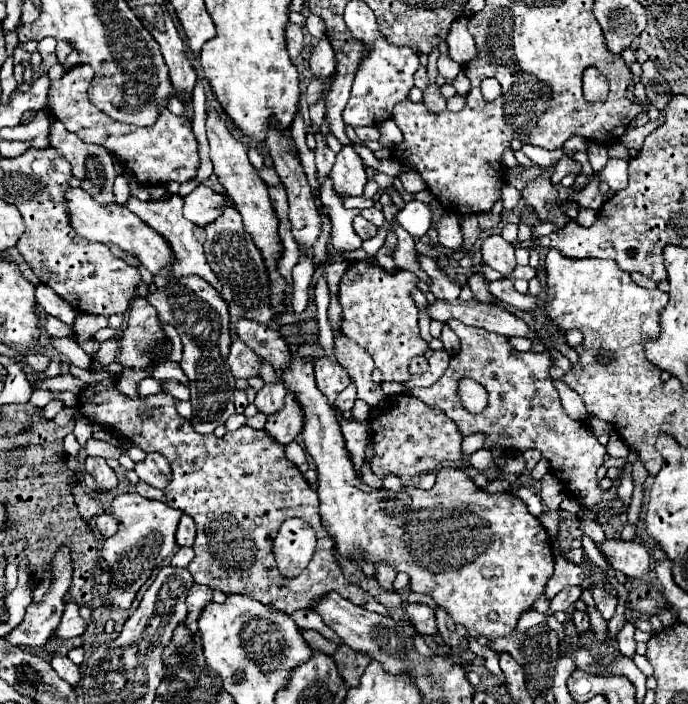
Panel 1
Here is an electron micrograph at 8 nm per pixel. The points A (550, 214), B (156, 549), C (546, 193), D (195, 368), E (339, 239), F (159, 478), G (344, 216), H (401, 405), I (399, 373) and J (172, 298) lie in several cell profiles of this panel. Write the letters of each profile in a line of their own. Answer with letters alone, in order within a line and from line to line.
A C
B
D J
E G
F
H
I

